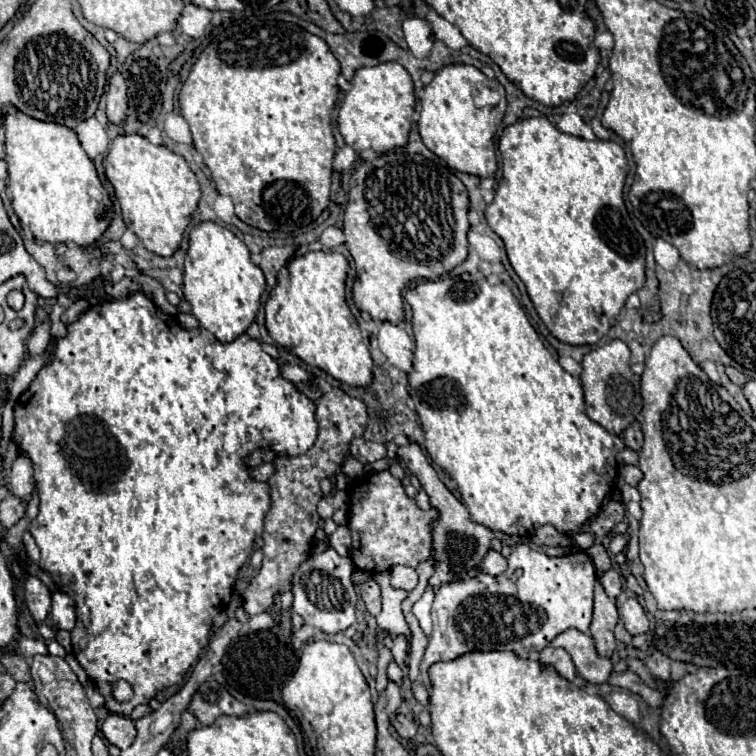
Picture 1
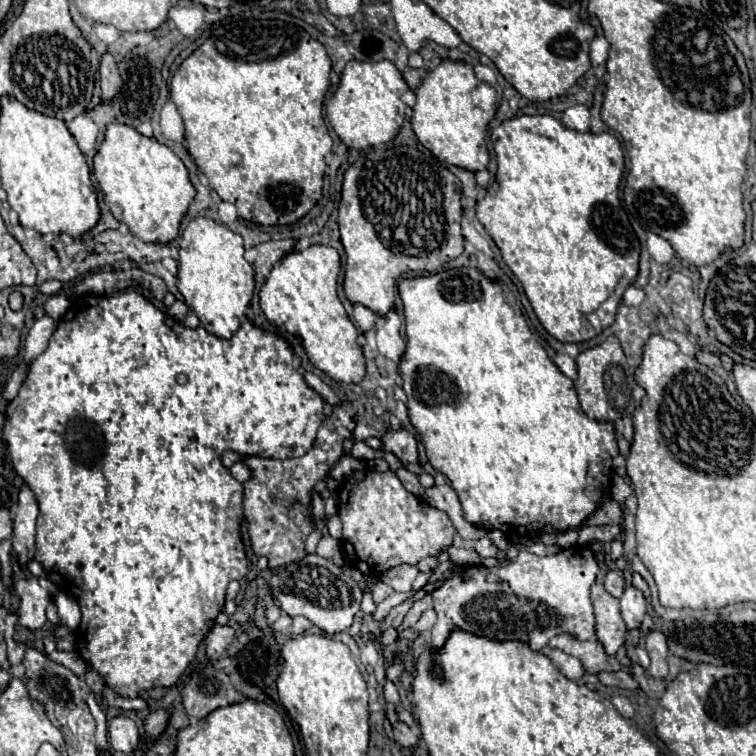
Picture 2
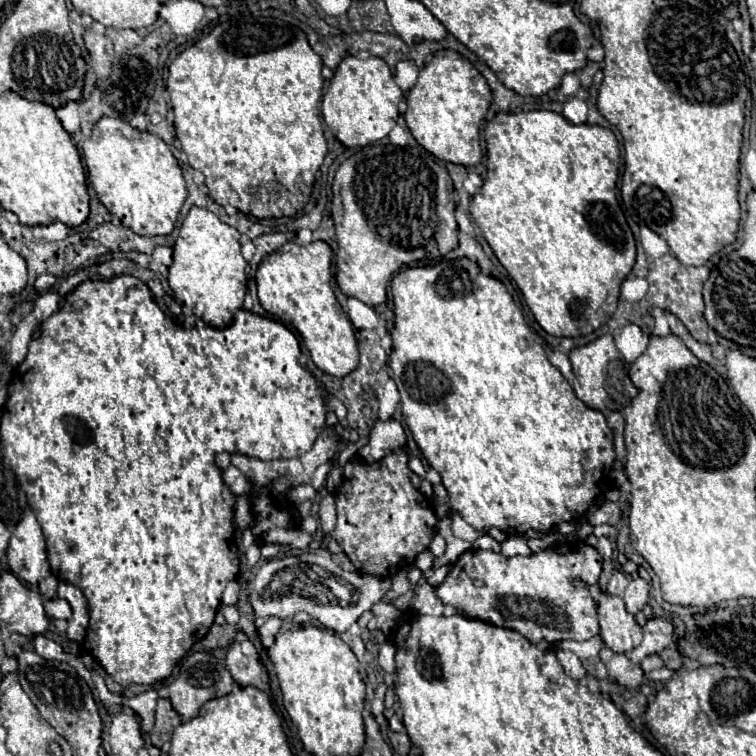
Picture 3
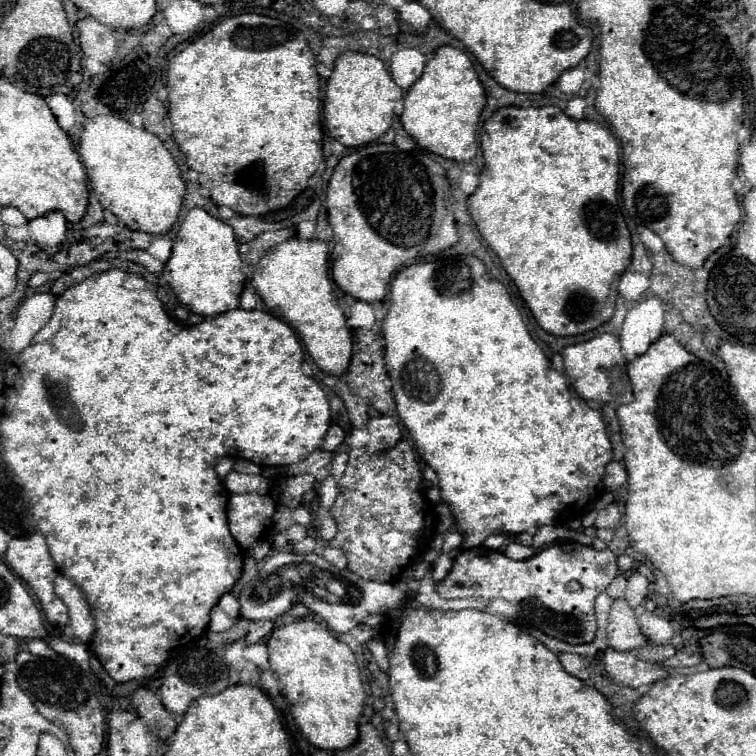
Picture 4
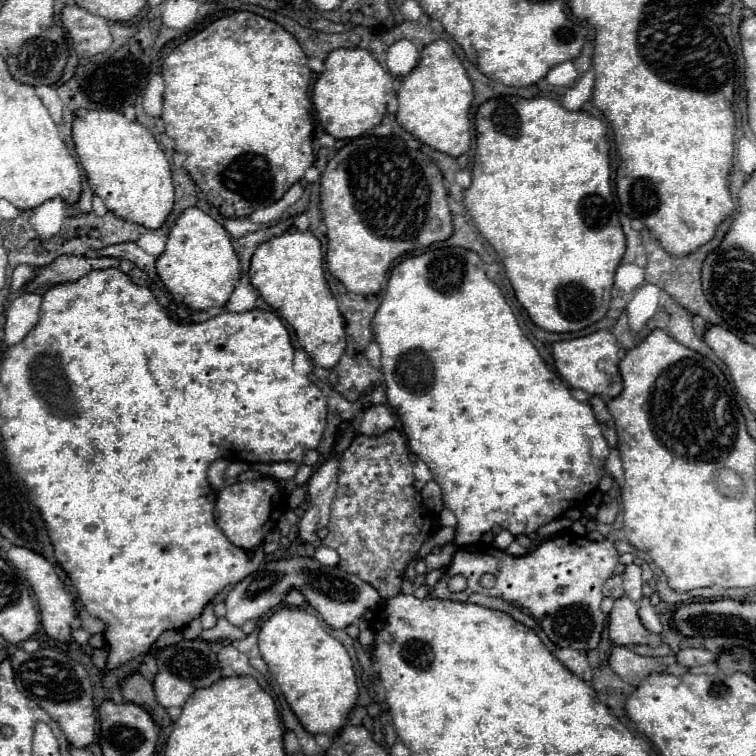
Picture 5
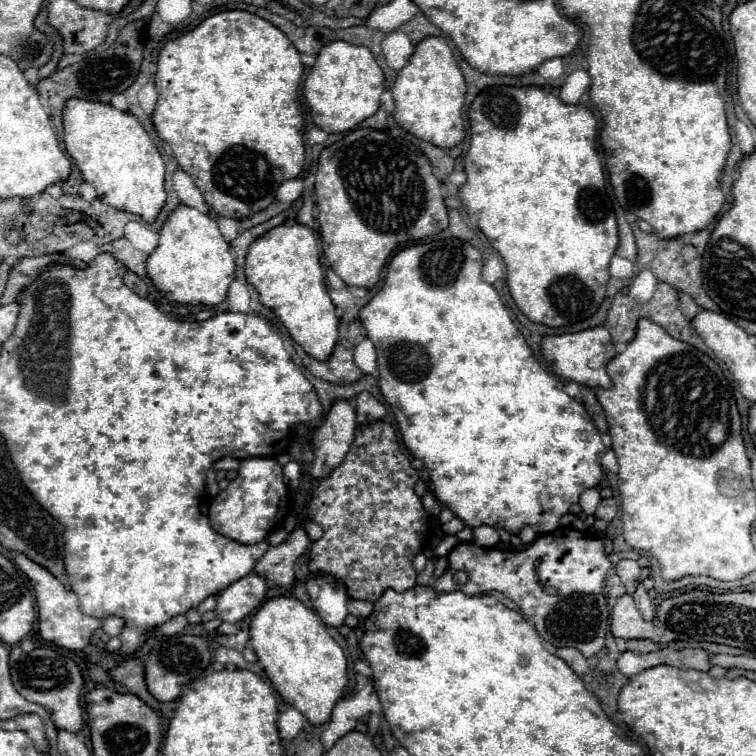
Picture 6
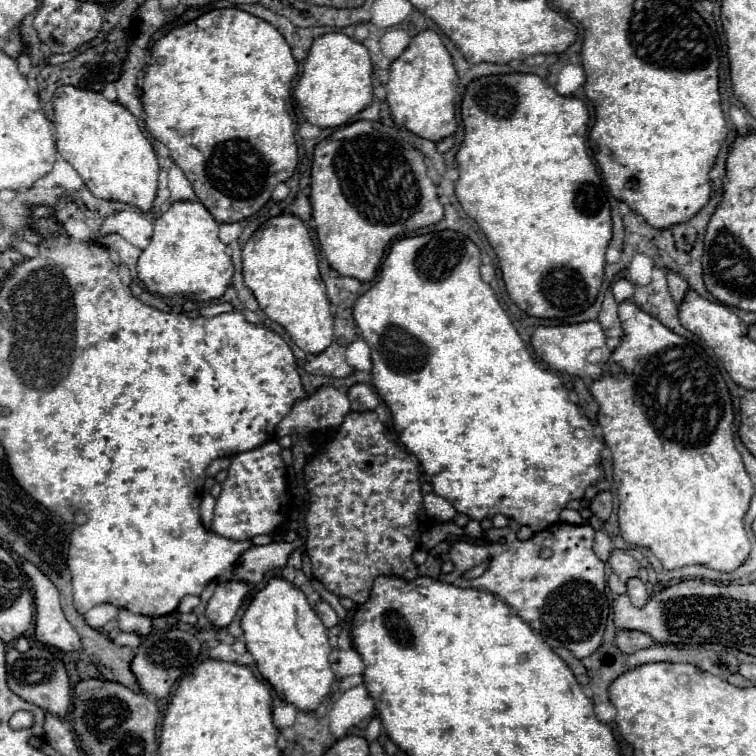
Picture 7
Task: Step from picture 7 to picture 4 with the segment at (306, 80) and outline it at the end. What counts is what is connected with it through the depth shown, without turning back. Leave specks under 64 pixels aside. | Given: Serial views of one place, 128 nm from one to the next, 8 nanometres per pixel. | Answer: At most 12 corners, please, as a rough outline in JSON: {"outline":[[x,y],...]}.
{"outline":[[348,50],[324,88],[346,146],[380,138],[402,96],[372,54]]}

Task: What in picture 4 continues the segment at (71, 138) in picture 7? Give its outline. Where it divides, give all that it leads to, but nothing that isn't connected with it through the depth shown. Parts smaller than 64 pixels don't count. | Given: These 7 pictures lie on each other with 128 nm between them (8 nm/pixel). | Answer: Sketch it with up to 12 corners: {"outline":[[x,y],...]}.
{"outline":[[114,114],[80,158],[100,204],[163,235],[185,181],[164,144]]}

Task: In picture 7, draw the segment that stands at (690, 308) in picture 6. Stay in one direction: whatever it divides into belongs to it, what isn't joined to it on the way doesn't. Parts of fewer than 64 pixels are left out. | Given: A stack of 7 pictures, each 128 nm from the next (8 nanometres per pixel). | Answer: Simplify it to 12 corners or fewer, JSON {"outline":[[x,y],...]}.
{"outline":[[666,272],[674,302],[680,304],[688,282],[676,272]]}

